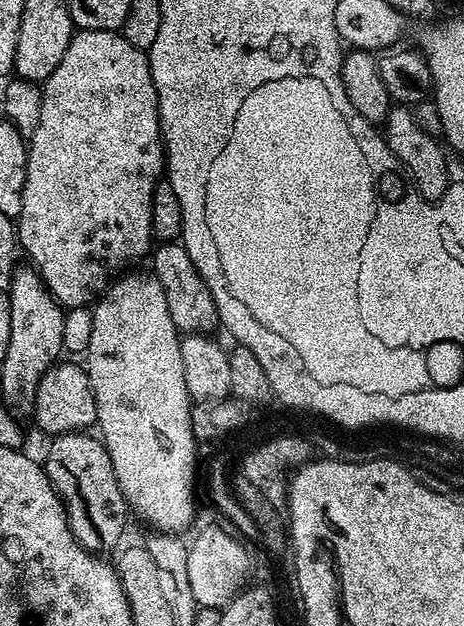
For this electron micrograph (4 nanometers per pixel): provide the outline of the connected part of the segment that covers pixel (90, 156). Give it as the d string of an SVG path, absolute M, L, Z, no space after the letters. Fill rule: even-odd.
M78 30L75 31L74 37L70 39L68 50L64 50L64 58L60 58L60 66L56 66L56 70L52 70L52 74L41 85L42 89L42 105L40 106L40 126L36 126L36 130L28 138L28 151L26 153L26 177L24 178L24 198L22 199L22 209L16 218L16 231L18 233L18 243L24 256L27 256L29 263L33 265L42 281L46 283L46 288L57 298L63 309L85 308L93 305L95 301L101 297L102 293L110 287L115 278L121 277L127 270L133 269L134 264L142 255L149 253L152 248L152 194L156 190L159 180L163 179L164 169L166 166L166 150L162 142L162 127L160 126L160 118L158 117L158 95L156 94L156 86L152 82L152 70L150 69L150 57L145 51L136 46L132 46L132 42L128 42L128 38L124 38L121 31L105 32L104 30Z

